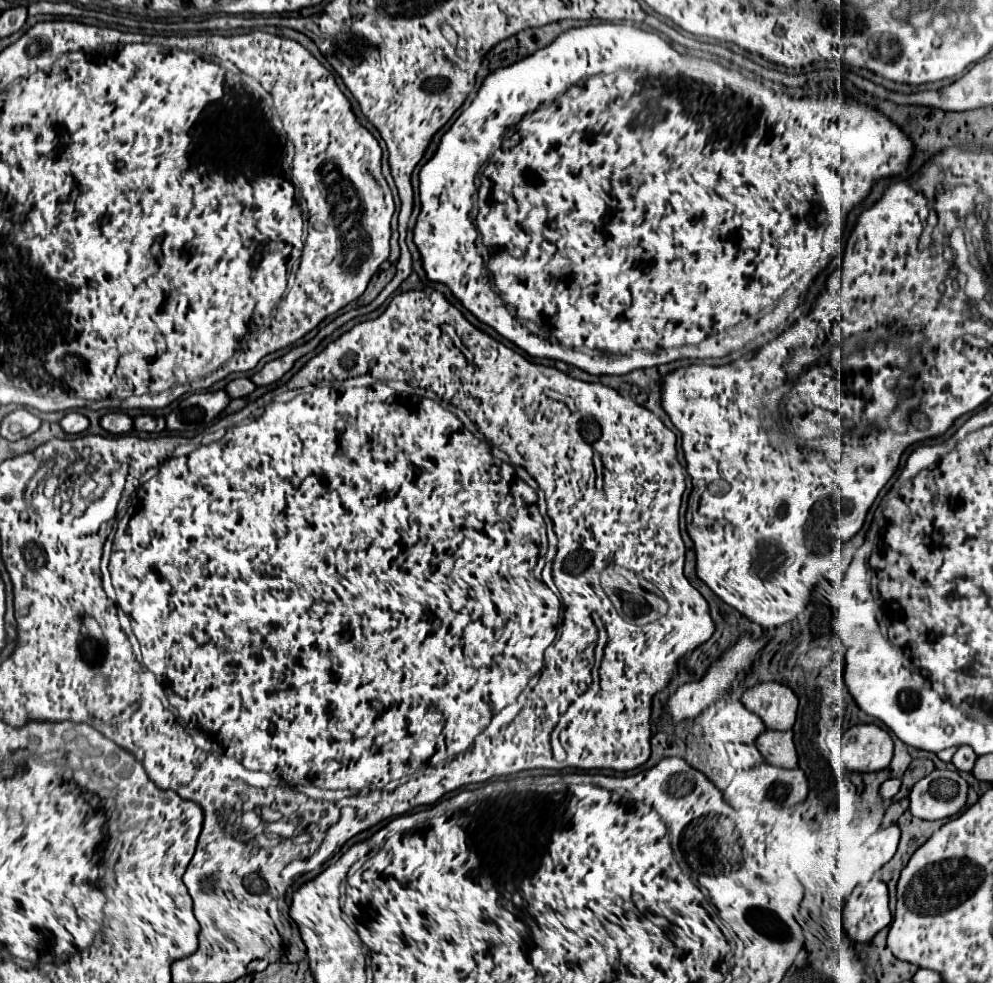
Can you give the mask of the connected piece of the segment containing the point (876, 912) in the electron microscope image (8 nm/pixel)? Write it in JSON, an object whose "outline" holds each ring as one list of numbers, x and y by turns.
{"outline":[[869,881,865,885,857,885,853,893,847,897,845,907,843,907,843,928,845,933,859,943,871,941,877,931,887,927,891,923,891,913,889,913,889,895,887,895,887,885,883,881]]}

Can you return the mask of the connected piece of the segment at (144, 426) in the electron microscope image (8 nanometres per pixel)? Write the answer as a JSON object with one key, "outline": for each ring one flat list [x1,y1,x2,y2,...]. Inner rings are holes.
{"outline":[[139,415,139,417,135,417,135,429,145,431,145,433,163,433,165,431,165,417]]}

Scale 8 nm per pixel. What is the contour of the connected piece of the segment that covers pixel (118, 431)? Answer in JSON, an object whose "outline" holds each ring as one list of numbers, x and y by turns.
{"outline":[[107,413,101,417,101,427,113,435,123,435,133,431,133,419,125,413]]}

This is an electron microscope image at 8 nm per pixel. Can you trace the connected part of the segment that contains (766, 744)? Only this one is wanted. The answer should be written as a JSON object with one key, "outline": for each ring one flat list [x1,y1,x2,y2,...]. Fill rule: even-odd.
{"outline":[[769,729,767,733,763,733,763,737,759,737,757,747,769,765,785,767,785,769,799,767,799,757,797,757,791,731,771,731]]}

